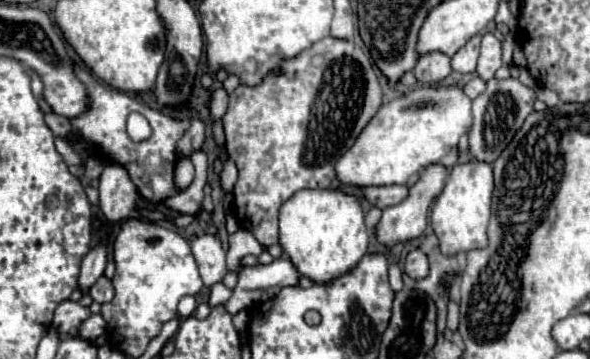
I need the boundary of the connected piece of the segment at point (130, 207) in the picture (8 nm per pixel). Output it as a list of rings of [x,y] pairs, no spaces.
[[[108,162],[98,184],[100,208],[108,222],[126,220],[134,214],[136,200],[140,198],[128,170],[116,162]]]

